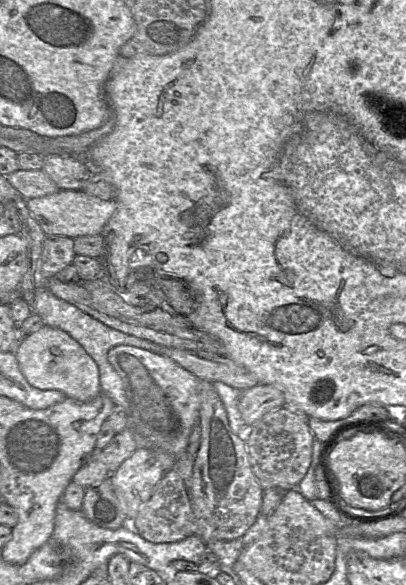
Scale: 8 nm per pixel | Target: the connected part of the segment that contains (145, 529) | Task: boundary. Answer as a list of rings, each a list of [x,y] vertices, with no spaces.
[[[174,468],[164,474],[150,499],[131,521],[131,527],[143,539],[152,543],[172,543],[193,535],[193,512],[189,494],[182,477]]]

